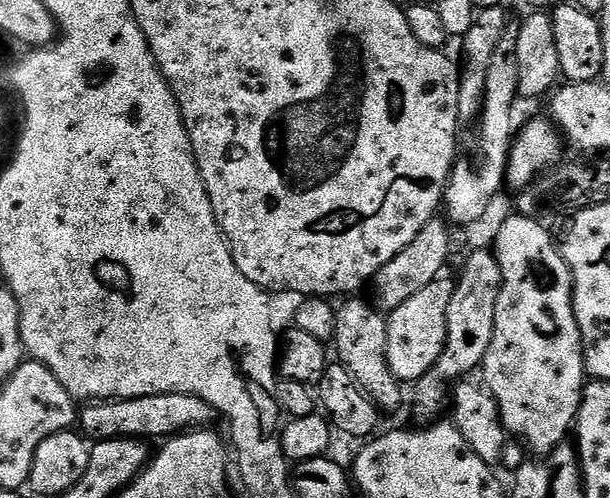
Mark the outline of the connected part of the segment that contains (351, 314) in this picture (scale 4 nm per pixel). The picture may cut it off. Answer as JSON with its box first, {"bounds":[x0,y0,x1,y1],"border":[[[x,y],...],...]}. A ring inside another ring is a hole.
{"bounds":[334,299,405,410],"border":[[[348,299],[336,311],[336,340],[334,348],[339,364],[354,375],[364,392],[381,410],[396,409],[404,401],[405,386],[394,375],[388,362],[388,317],[375,304]],[[348,301],[348,302],[347,302]]]}

